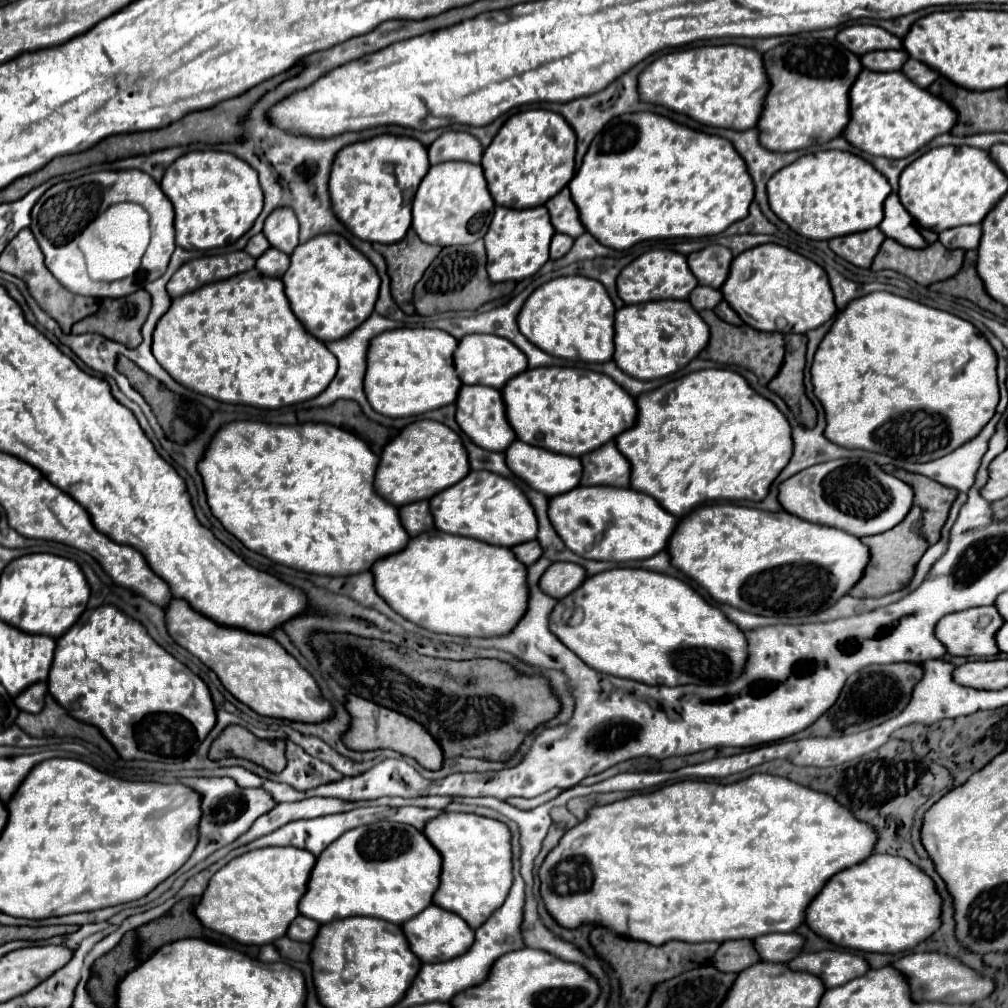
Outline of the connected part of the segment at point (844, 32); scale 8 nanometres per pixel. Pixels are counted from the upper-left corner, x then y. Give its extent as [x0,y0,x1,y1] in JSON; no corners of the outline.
[836,24,902,56]

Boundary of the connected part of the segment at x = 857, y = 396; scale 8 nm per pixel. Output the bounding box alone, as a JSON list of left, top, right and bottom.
[812,292,998,462]

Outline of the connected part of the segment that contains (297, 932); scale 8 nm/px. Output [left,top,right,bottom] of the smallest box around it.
[288,916,320,942]

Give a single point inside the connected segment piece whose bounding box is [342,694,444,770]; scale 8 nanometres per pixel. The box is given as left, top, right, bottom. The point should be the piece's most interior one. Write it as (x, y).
(371, 726)

